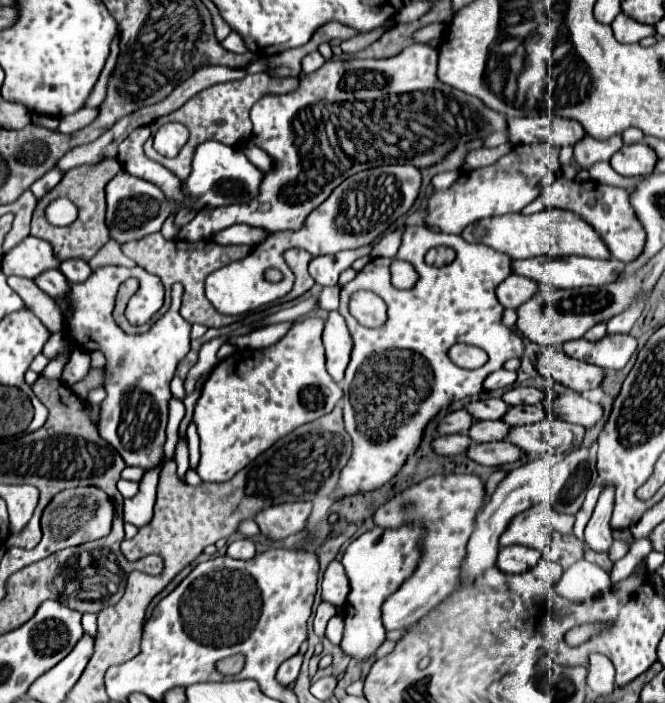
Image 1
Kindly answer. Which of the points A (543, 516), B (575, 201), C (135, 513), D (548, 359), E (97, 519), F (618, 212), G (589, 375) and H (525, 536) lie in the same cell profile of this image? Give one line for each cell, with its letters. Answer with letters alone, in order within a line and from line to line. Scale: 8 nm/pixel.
A H
B F
C
D G
E

